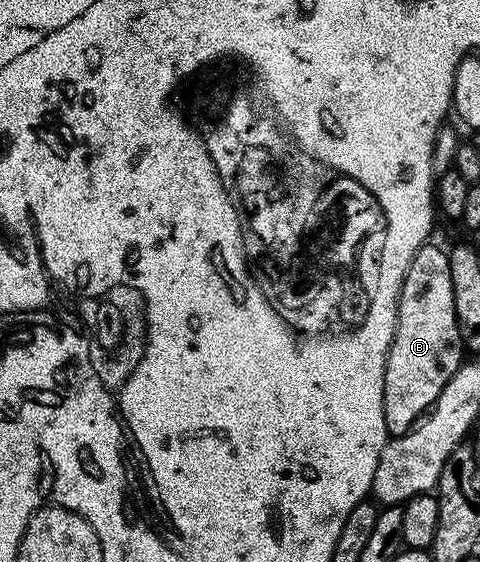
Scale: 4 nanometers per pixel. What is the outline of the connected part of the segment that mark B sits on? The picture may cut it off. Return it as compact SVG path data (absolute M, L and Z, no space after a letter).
M430 241L419 247L416 257L412 257L412 265L408 265L408 273L404 277L404 285L398 298L398 320L384 369L382 404L387 436L408 433L430 410L436 397L440 397L440 389L448 385L448 381L458 372L463 362L464 348L456 321L456 301L452 301L452 269L448 269L448 254L445 250L441 251L434 241Z

